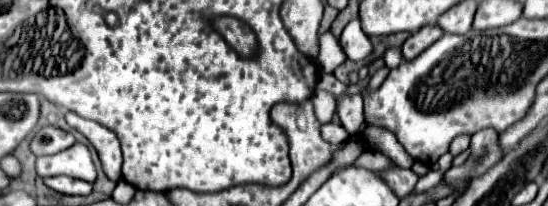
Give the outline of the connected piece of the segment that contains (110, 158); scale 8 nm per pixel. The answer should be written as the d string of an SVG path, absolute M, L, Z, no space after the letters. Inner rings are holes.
M68 112L65 119L68 125L89 139L89 143L97 149L97 155L101 159L105 175L117 183L121 179L121 163L123 163L117 135L113 131L101 127L99 123L83 119L73 112Z

